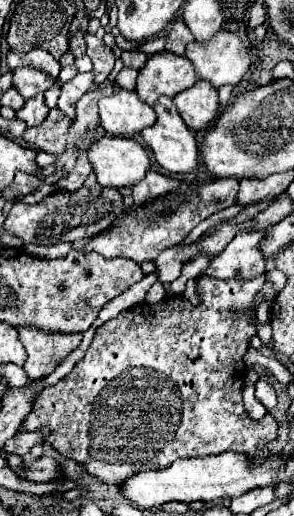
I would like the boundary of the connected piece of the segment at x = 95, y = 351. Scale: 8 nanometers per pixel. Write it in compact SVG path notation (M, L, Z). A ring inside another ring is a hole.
M201 275L197 279L197 295L199 295L199 305L193 307L189 303L189 299L185 299L183 295L173 295L173 297L165 297L161 303L157 305L135 305L127 311L121 311L117 317L105 321L93 335L93 341L89 345L89 349L85 351L85 357L73 367L73 371L69 375L65 375L57 385L43 389L35 401L33 401L33 409L27 415L23 429L25 431L35 431L41 427L51 429L51 435L47 437L47 441L65 457L75 459L79 465L83 465L93 477L101 479L103 483L109 485L121 485L125 483L125 479L133 477L139 471L147 471L147 469L165 469L169 467L175 459L179 457L205 457L205 455L219 455L225 451L235 451L245 455L247 459L253 459L257 449L267 445L269 441L273 441L277 437L277 421L275 419L261 419L255 421L247 415L245 407L243 407L243 399L241 399L241 391L243 391L243 383L245 383L245 363L243 363L243 355L249 349L249 343L253 339L253 335L257 335L257 329L253 325L253 303L257 293L263 289L265 285L265 275L259 275L251 281L237 281L237 279L215 279L215 277L207 277Z

